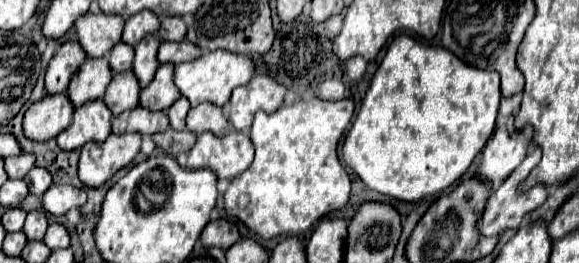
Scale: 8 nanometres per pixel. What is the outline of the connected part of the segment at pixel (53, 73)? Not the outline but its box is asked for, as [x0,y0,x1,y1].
[45,41,87,93]

